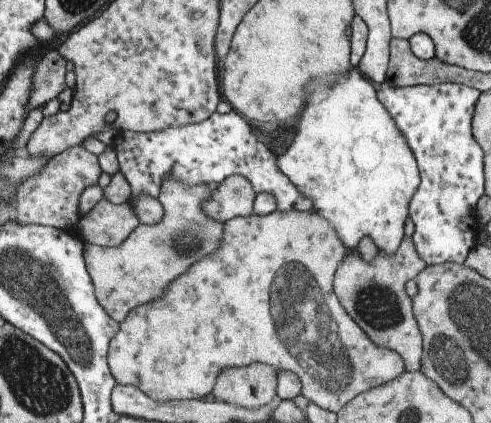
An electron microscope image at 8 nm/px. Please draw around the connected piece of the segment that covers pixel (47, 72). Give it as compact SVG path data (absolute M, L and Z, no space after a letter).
M51 48L46 52L41 61L37 63L35 74L33 74L33 84L31 84L31 94L27 102L27 112L33 108L42 108L47 102L54 100L65 90L65 77L67 60Z

